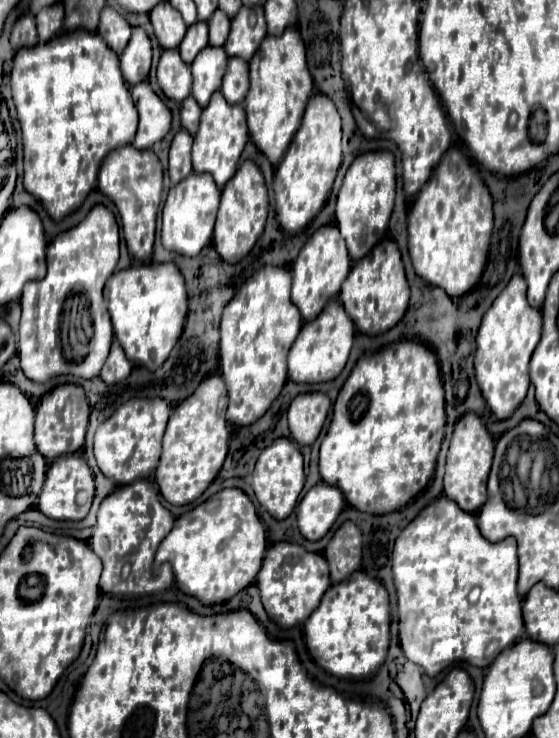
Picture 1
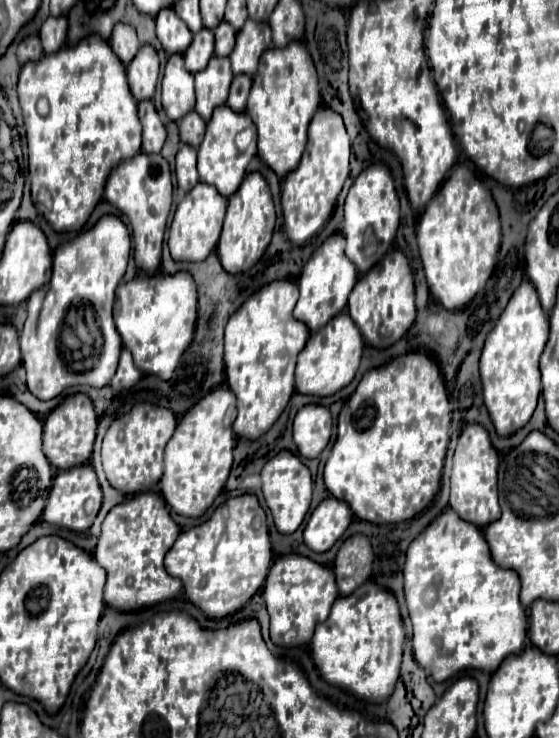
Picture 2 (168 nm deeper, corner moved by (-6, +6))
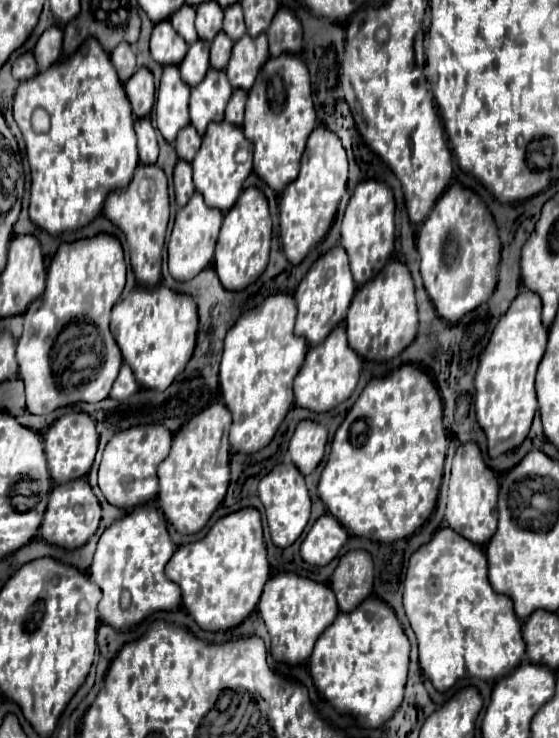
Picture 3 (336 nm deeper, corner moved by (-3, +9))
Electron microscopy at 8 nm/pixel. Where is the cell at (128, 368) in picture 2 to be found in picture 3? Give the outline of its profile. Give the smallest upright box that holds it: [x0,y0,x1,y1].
[111,363,139,399]

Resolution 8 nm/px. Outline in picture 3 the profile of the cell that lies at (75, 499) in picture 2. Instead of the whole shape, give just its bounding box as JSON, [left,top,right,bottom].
[39,479,101,549]

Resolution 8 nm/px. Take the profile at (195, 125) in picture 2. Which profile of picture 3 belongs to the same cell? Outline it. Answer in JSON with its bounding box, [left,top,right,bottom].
[175,123,201,161]

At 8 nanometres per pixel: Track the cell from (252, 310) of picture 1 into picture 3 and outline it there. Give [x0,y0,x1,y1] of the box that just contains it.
[219,293,307,453]

